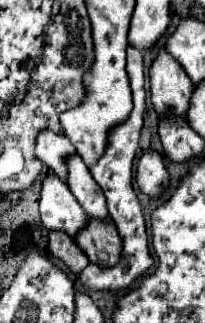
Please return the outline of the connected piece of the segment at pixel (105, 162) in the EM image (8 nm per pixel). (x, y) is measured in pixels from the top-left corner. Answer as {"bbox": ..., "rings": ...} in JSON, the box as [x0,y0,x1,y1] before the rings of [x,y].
{"bbox":[79,48,153,292],"rings":[[[131,48],[127,50],[127,74],[131,80],[131,90],[133,90],[133,112],[129,114],[127,122],[123,122],[123,126],[115,128],[109,132],[109,146],[105,150],[105,154],[101,156],[101,160],[91,168],[91,174],[95,178],[95,182],[101,186],[105,198],[107,198],[107,208],[109,208],[109,216],[113,218],[121,240],[123,240],[123,252],[121,252],[121,262],[113,268],[99,268],[95,264],[89,264],[81,274],[79,280],[83,282],[83,286],[91,288],[91,290],[109,290],[109,292],[117,292],[117,290],[127,290],[137,278],[141,278],[143,274],[147,274],[153,268],[153,258],[149,254],[149,246],[147,246],[147,228],[145,228],[145,218],[139,206],[139,200],[133,192],[133,160],[135,160],[135,152],[139,146],[139,132],[143,128],[143,112],[145,112],[145,74],[143,74],[143,56],[139,54],[139,50]]]}

